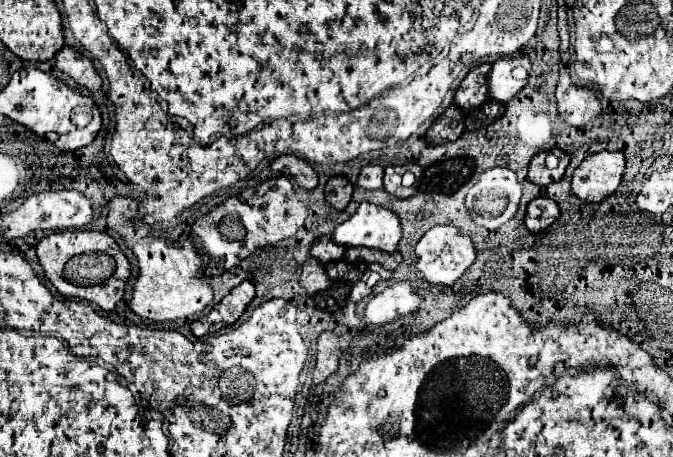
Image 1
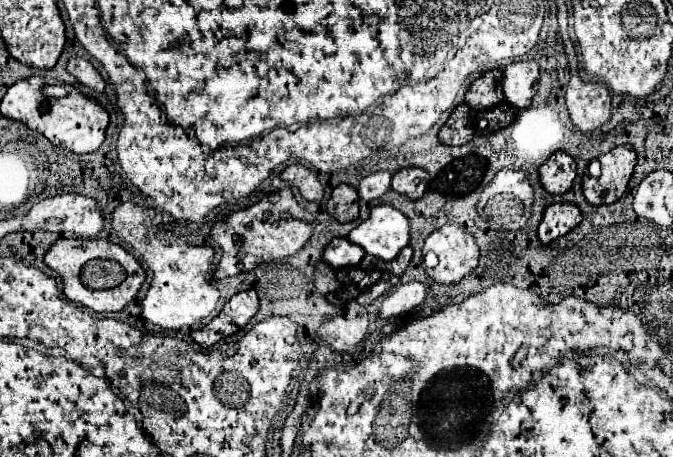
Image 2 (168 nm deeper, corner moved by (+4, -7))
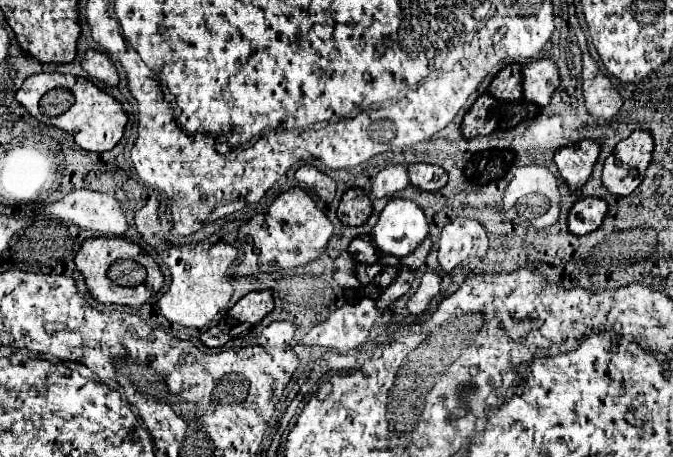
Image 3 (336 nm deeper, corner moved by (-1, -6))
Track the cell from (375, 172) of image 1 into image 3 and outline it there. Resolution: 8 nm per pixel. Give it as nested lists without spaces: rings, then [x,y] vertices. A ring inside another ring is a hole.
[[[391,165],[391,167],[385,167],[383,171],[377,173],[375,183],[373,183],[373,195],[377,199],[391,197],[397,191],[403,191],[407,185],[409,185],[407,165]]]

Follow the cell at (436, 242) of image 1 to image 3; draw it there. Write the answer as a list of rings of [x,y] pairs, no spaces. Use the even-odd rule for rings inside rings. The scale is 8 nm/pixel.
[[[455,219],[443,227],[438,246],[441,269],[451,273],[467,257],[485,257],[489,251],[487,229],[473,219]]]

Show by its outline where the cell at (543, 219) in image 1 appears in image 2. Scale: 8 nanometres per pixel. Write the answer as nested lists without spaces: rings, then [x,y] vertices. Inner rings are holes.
[[[550,204],[540,220],[538,226],[538,240],[542,244],[548,244],[552,240],[556,240],[558,236],[564,236],[566,232],[570,232],[576,224],[580,224],[582,216],[580,210],[574,204]]]

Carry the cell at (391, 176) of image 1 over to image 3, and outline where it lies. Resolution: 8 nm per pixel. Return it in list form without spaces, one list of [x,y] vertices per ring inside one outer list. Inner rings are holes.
[[[415,163],[409,165],[409,179],[415,187],[423,191],[439,191],[447,183],[447,171],[439,165]]]

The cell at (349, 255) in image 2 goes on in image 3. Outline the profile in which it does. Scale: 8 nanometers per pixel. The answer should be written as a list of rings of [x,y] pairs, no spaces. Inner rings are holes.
[[[369,235],[353,239],[351,245],[349,245],[349,253],[357,263],[367,263],[367,265],[373,265],[373,263],[377,263],[381,259],[379,249],[375,249]]]

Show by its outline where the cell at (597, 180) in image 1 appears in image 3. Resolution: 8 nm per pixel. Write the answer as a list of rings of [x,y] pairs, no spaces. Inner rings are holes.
[[[633,131],[607,157],[603,167],[603,185],[619,197],[633,193],[645,177],[651,153],[653,135],[649,131]]]

